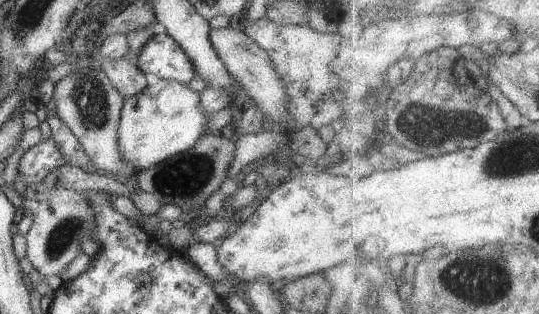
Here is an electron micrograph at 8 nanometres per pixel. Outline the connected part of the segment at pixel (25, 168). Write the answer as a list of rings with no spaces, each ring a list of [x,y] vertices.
[[[46,133],[39,143],[30,147],[21,157],[17,171],[23,175],[25,187],[37,185],[54,171],[64,165],[61,149],[55,145],[55,141]]]

